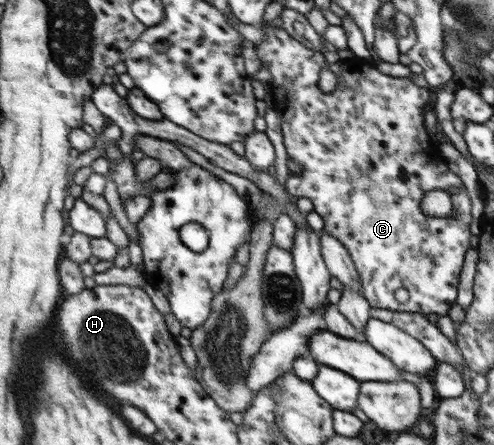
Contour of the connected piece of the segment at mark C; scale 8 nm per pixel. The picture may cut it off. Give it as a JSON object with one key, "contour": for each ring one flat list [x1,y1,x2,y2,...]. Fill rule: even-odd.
{"contour":[[277,23,270,25,261,25,264,38,260,44,252,45,255,54,260,62,263,62,263,66,270,73,269,93,271,96,271,108,280,115,280,129,283,136,283,145,287,158,299,164,300,171,298,173,289,173,286,180,284,180,285,190,296,198,308,198,312,203,312,212,316,212,322,219,322,231,331,233,336,237,336,240,340,241,340,244,344,245,347,249,348,256,352,260,352,264,355,265,357,273,359,274,359,283,361,284,361,294,368,301,368,304,372,308,381,308,384,310,391,310,394,312,414,312,421,315,437,314,438,316,444,316,452,304,452,300,456,298,456,284,458,284,458,272,462,268,462,260,464,260,464,252,470,248,468,246,468,222,470,222,470,204,468,204,468,193,464,188,462,181,454,174,447,165,447,162,440,162,438,160,438,150,436,146,432,144,432,140,426,136,424,132,424,126,422,126,422,108,428,100,428,92,424,90,424,87,418,88,414,86,408,77,394,78,380,74,377,70,374,70,372,64,368,62,358,62,358,68,354,66,344,66,344,63,340,60,334,63,326,63,320,51,312,51,300,43,298,43,294,37,292,37,286,30,278,26],[326,66,336,79,334,90,329,93,322,93,318,89,318,72,322,70,322,67],[426,191,444,191,449,193,451,200,451,212,443,218,433,218,430,216,424,216,420,210,420,201],[396,290,406,290,408,299,405,302,398,302,394,298,394,292]]}

